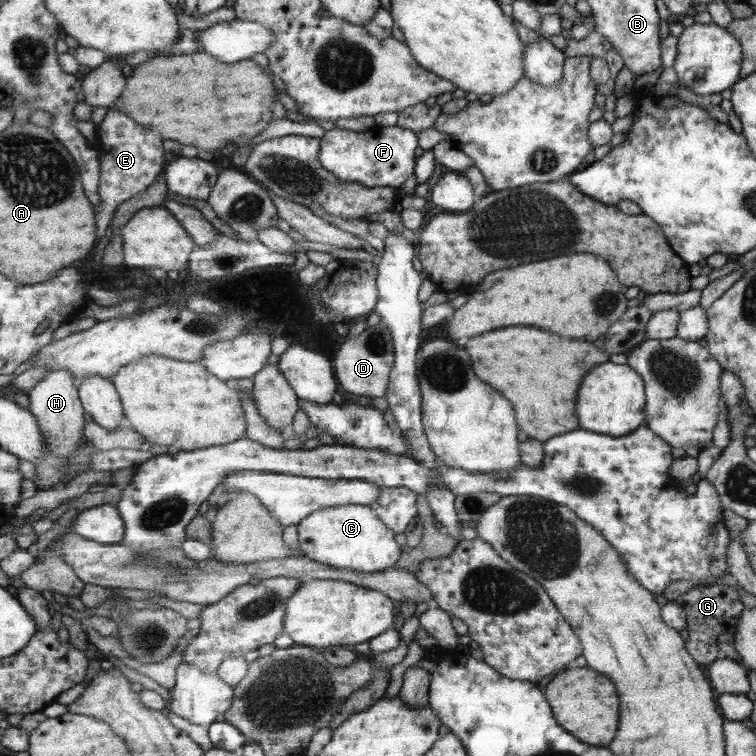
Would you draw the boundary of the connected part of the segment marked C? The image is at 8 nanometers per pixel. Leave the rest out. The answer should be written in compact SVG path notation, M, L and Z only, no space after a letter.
M346 505L323 508L313 512L297 524L298 548L310 560L334 568L377 573L394 567L400 558L400 544L394 540L394 531L381 521L370 505Z

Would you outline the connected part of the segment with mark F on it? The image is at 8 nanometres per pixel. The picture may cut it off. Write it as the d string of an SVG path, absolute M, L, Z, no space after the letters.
M374 125L364 131L347 129L328 130L321 138L321 165L341 182L356 182L370 188L390 186L399 188L410 178L415 169L415 150L418 137L414 131L401 126Z

